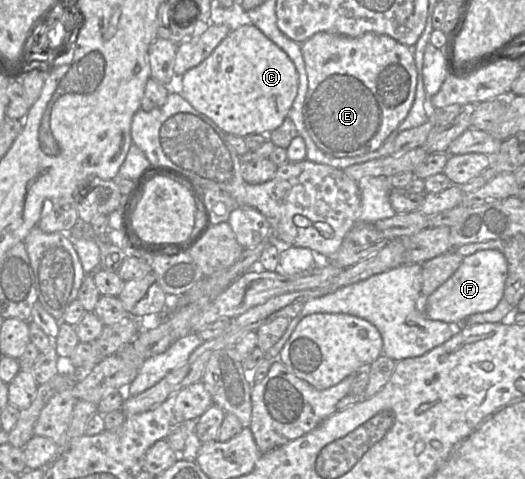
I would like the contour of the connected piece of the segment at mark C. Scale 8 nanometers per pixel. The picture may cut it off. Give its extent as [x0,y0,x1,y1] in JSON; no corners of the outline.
[174,24,298,141]

